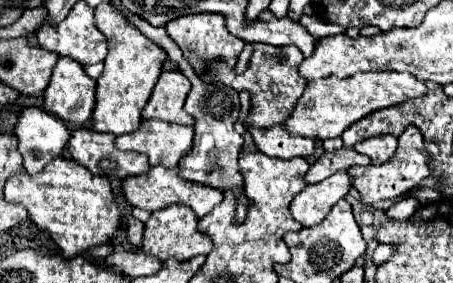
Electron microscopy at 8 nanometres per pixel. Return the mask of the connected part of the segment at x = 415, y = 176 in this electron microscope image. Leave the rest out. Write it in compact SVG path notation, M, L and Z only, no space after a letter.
M407 126L407 130L399 136L399 148L397 154L393 156L393 160L381 164L381 166L353 166L347 170L347 174L353 180L353 186L359 190L361 198L365 204L373 204L379 200L395 200L399 196L405 196L407 192L411 192L423 178L427 178L431 174L429 168L429 152L425 150L425 142L423 142L423 134L421 130L417 130L415 126Z

